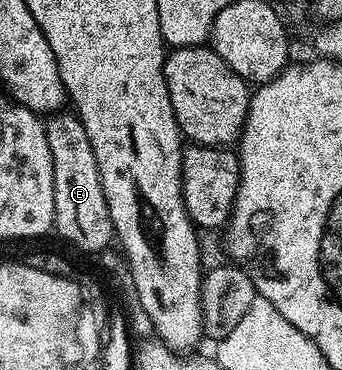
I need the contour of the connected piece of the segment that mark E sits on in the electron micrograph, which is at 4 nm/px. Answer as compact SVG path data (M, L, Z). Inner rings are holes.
M60 110L47 117L44 129L50 142L50 154L54 162L54 214L55 231L84 252L103 253L113 243L112 219L102 190L102 178L98 174L98 162L86 138L86 130L79 116L68 110Z

